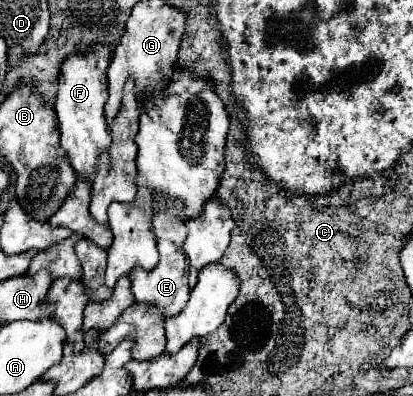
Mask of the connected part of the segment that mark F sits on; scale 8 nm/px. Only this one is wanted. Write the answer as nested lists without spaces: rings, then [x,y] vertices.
[[[97,44],[97,48],[91,48],[85,56],[69,56],[61,66],[59,92],[55,100],[61,148],[65,150],[75,174],[83,180],[95,176],[101,154],[107,152],[107,148],[111,146],[111,134],[103,116],[103,106],[107,102],[107,66],[111,62],[109,58],[111,50],[105,46],[101,48],[101,44]]]

